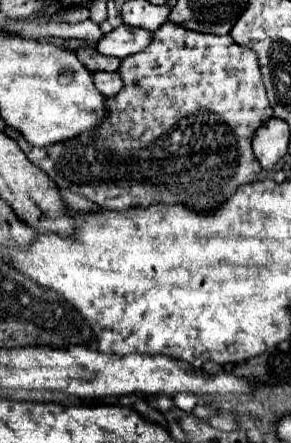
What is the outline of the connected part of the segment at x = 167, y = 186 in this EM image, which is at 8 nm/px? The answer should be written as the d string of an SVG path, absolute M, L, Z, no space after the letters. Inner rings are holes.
M166 21L158 31L154 31L154 39L148 47L148 51L140 51L136 55L124 57L118 69L124 87L118 95L108 99L108 107L112 107L112 115L120 115L120 119L124 119L122 127L118 133L108 133L108 135L96 135L96 139L92 139L92 135L84 135L84 139L72 139L72 143L60 143L60 147L32 147L22 135L18 137L18 145L20 149L26 153L26 157L38 167L42 169L58 187L62 189L70 189L78 195L84 195L88 201L96 203L100 209L128 209L128 207L136 207L136 205L150 205L150 203L182 203L188 205L192 209L214 209L218 207L224 199L228 199L236 187L244 185L244 183L252 183L258 179L258 173L262 171L258 159L252 155L252 131L264 121L272 117L272 107L268 105L268 97L266 97L266 89L262 83L262 75L260 75L260 67L258 67L258 59L256 53L252 53L252 49L236 45L232 41L230 35L204 35L204 33L196 33L196 31L188 31L184 27L176 27L174 23Z

